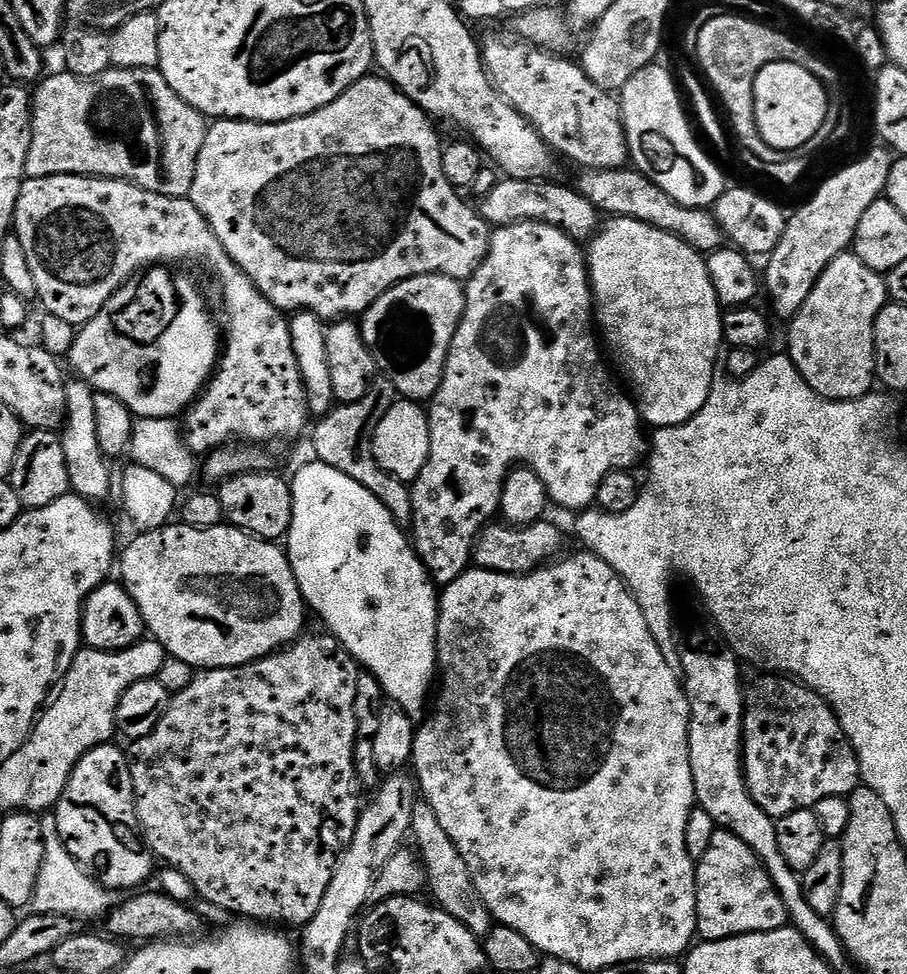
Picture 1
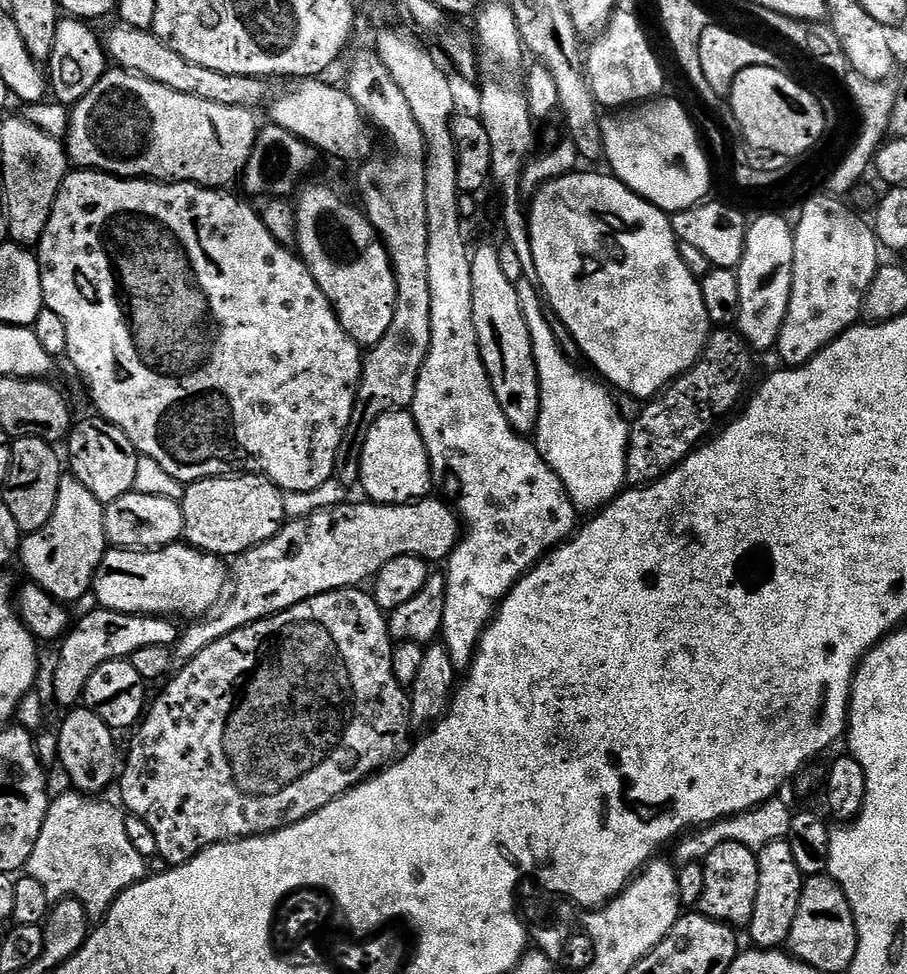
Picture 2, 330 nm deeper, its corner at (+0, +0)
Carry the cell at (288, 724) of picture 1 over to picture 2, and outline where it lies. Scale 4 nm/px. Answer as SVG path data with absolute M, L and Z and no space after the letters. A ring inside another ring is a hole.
M357 586L306 598L294 607L279 612L277 616L266 616L258 622L234 630L234 634L226 634L226 638L218 638L218 642L206 646L202 654L187 661L181 667L184 669L180 673L177 671L163 685L164 693L153 704L151 701L147 705L135 729L136 741L128 752L128 761L125 764L123 761L122 771L118 776L119 803L131 815L150 826L157 842L156 856L164 859L168 866L185 864L187 860L215 844L225 844L227 840L245 840L248 836L264 836L268 832L277 832L279 828L289 828L292 824L302 822L307 816L313 816L368 777L376 775L401 751L400 743L407 738L408 728L412 724L409 693L405 685L394 678L393 647L392 635L388 633L387 615L377 606L371 591Z

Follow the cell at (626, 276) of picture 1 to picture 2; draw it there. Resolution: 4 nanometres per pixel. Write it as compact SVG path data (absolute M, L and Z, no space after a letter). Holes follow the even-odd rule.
M575 170L568 173L567 176L558 177L556 180L540 185L531 197L531 200L533 199L532 209L529 207L526 212L530 246L533 248L534 263L540 279L538 288L551 315L564 324L577 349L581 353L584 351L585 358L601 372L599 375L617 393L625 392L628 396L637 396L640 402L647 402L659 396L673 380L696 365L697 360L704 352L705 344L708 343L710 321L706 314L706 302L702 302L700 280L694 274L690 274L686 262L682 262L677 238L672 233L672 221L669 213L665 212L663 208L657 208L649 200L645 200L637 192L633 192L631 188L627 188L622 181L616 179L615 175L607 175L603 176L600 172Z

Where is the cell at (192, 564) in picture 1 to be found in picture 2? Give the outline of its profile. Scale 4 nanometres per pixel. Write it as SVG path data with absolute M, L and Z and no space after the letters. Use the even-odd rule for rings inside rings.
M187 542L168 544L165 548L153 548L151 550L133 550L131 548L109 547L105 552L102 562L98 566L96 576L92 579L92 592L96 595L96 603L99 607L109 608L111 612L121 612L131 616L162 616L165 618L177 618L176 616L192 616L188 618L199 618L207 616L225 599L226 589L230 584L230 568L221 557L211 556L208 552L199 552Z

